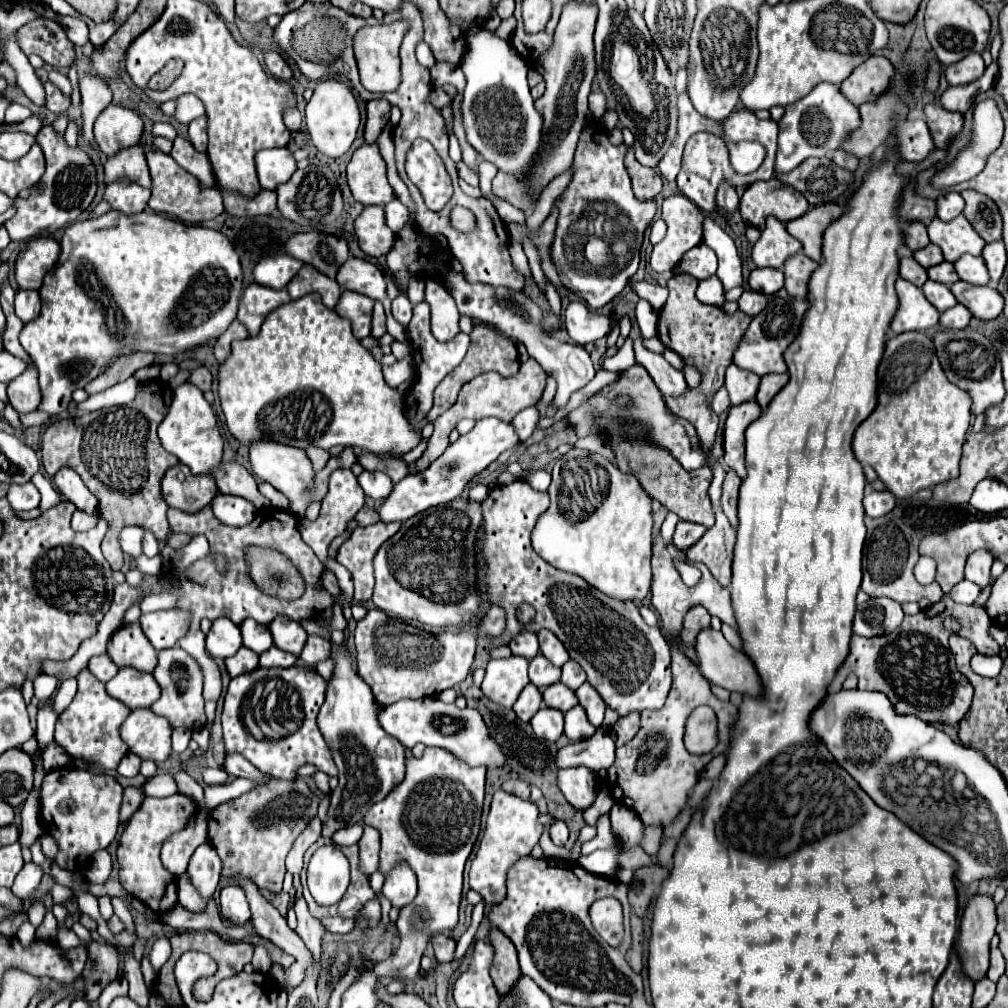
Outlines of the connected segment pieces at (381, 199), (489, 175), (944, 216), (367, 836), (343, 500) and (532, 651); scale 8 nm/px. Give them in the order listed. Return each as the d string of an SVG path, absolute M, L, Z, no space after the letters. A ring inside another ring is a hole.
M362 145L348 163L348 185L362 205L386 205L394 199L394 191L386 179L386 163L376 145Z
M480 161L480 165L478 165L478 175L480 175L480 189L482 189L482 195L486 197L486 199L490 199L488 195L492 193L492 189L490 189L490 181L494 179L494 175L498 173L498 169L492 165L492 163L488 163L488 161Z
M946 193L946 195L940 195L938 197L938 219L942 221L952 221L954 217L962 215L964 211L964 201L958 193Z
M364 825L364 835L360 839L360 867L364 873L372 875L378 869L380 855L380 835L374 827Z
M336 469L330 475L330 491L321 501L320 517L314 523L302 523L300 521L300 535L302 539L312 547L312 551L318 555L322 563L326 563L328 557L328 545L346 529L346 523L364 507L364 491L356 481L356 475L350 469Z
M522 631L518 633L516 637L510 639L508 647L512 649L514 655L520 655L520 657L526 657L526 659L532 659L538 655L540 647L538 647L538 637L536 633L530 633L530 631Z

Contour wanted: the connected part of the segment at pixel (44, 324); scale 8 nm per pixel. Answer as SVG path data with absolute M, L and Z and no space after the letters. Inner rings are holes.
M108 211L102 217L72 223L62 237L62 253L44 277L40 289L42 313L24 325L20 345L40 373L42 403L38 411L60 415L68 409L74 389L86 387L120 355L148 351L176 355L200 343L216 339L236 319L242 293L242 269L238 253L226 235L200 225L174 221L154 211L126 217Z

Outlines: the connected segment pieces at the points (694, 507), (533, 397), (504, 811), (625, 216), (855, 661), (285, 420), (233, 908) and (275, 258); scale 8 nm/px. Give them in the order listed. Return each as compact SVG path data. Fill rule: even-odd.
M618 437L618 439L608 441L608 443L616 455L616 463L618 463L620 471L632 473L640 481L640 485L646 489L646 493L652 495L654 499L658 499L668 511L676 513L684 521L700 523L704 527L714 525L714 511L712 511L712 503L708 497L708 487L712 481L712 469L708 465L704 465L696 471L686 471L670 455L668 449L662 449L660 445L654 445L650 441Z
M528 359L524 363L520 363L520 369L514 377L506 377L502 379L502 375L498 373L482 373L478 377L474 377L472 381L468 381L462 389L460 389L460 395L456 399L456 403L446 411L442 413L436 421L434 421L434 433L432 437L428 439L428 447L424 451L424 455L416 461L416 473L418 471L424 471L432 461L436 461L450 445L448 441L448 435L452 429L456 429L458 421L464 419L464 417L470 417L470 419L484 419L484 417L498 417L506 423L510 423L514 419L516 413L520 413L522 409L526 407L532 407L536 405L536 401L542 397L544 393L544 387L546 387L546 373L544 369Z
M504 789L494 793L490 813L486 819L484 837L480 841L478 853L470 865L470 887L482 895L488 905L500 903L506 895L506 873L522 857L530 855L534 845L542 835L542 825L538 825L538 807L530 801L524 801Z
M590 123L582 131L574 155L574 177L558 199L560 217L552 243L552 259L558 273L570 283L566 289L580 295L592 309L610 303L638 271L642 235L656 215L654 201L638 201L632 193L624 167L626 149L614 147L600 123Z
M944 595L942 601L936 601L918 615L906 615L902 625L888 635L872 639L852 635L850 653L836 671L832 683L828 685L828 693L838 693L842 689L842 683L850 669L858 675L858 689L886 693L898 713L922 717L918 711L938 709L942 723L958 725L972 703L972 689L968 679L964 679L964 675L956 669L954 657L950 655L950 631L942 627L942 621L946 617L960 619L962 629L958 631L958 635L972 641L978 653L1000 653L998 643L990 635L992 619L984 611L984 607L958 605L950 595Z
M310 293L310 295L304 295L302 299L296 299L296 301L290 301L278 309L274 309L266 321L262 323L262 329L260 333L254 337L254 339L242 339L242 341L234 341L232 343L232 351L230 355L218 363L218 393L220 393L220 403L222 403L222 411L226 415L226 423L228 423L228 429L230 433L246 447L250 447L254 441L264 441L264 439L272 439L272 441L278 441L282 445L294 445L298 449L306 449L310 445L314 447L320 447L320 449L330 449L334 445L342 445L342 447L360 447L360 449L366 449L370 453L376 453L376 455L392 455L392 457L402 457L404 453L408 453L410 449L414 449L420 441L418 441L418 433L414 433L414 429L410 427L410 423L404 419L404 399L402 395L388 387L384 383L384 377L382 377L382 369L378 365L378 361L370 355L368 349L364 349L360 345L360 341L352 335L352 329L350 329L350 321L342 319L336 315L336 311L332 309L326 309L322 305L322 299L318 293Z
M226 885L220 891L220 913L228 923L234 925L244 925L250 921L248 901L238 885Z
M286 253L270 255L256 263L254 281L258 285L270 287L270 289L284 289L288 285L288 281L300 271L302 265L304 265L302 261L298 261Z

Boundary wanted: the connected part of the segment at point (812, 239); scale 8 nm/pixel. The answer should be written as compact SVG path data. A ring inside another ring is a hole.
M824 203L824 205L814 205L808 213L802 217L788 221L786 229L792 237L796 237L802 243L804 255L808 255L814 261L822 261L822 233L832 223L844 213L842 207L834 203Z

